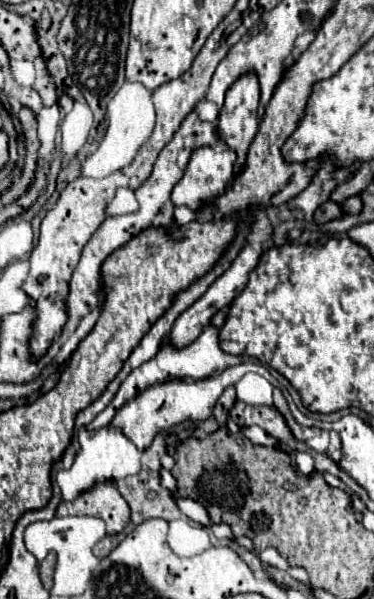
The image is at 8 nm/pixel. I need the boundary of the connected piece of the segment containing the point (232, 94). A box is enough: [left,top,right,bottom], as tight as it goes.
[218,71,260,173]

